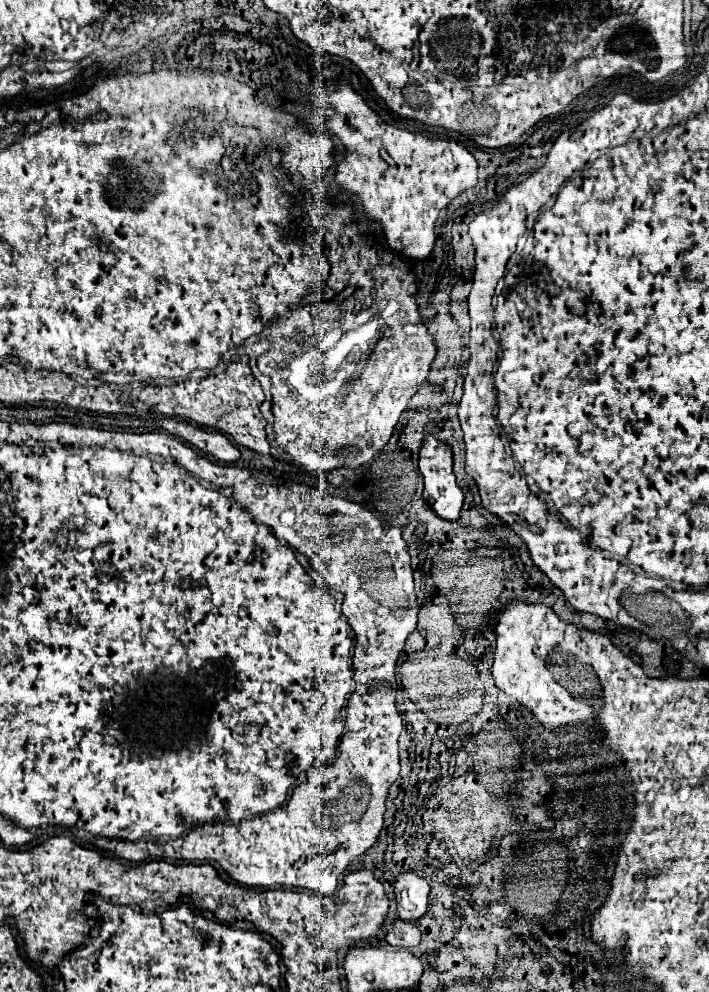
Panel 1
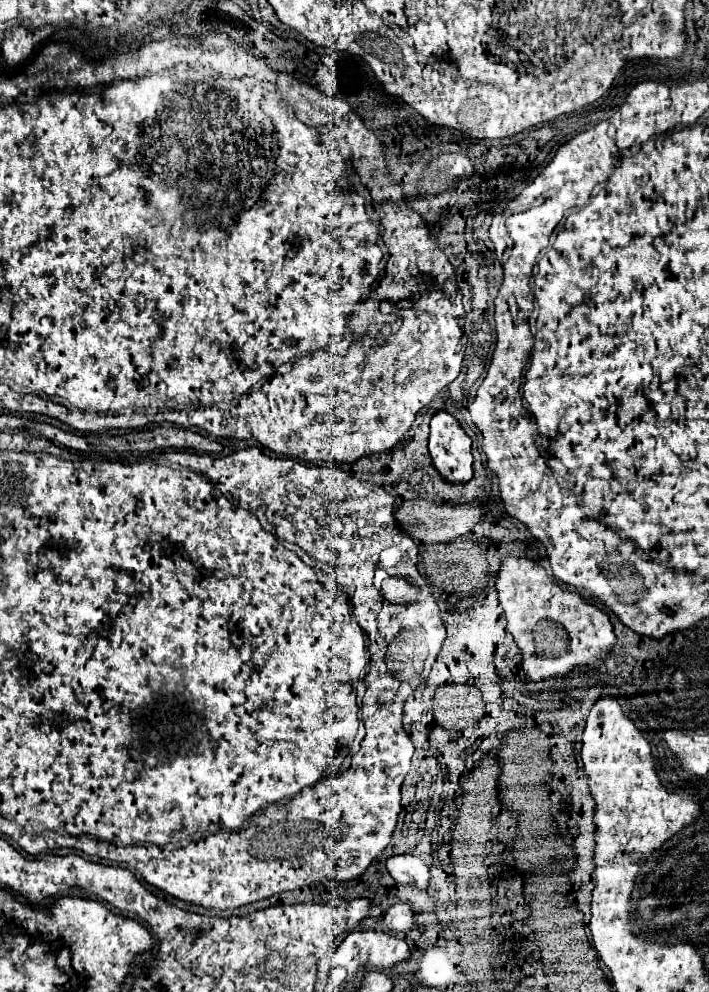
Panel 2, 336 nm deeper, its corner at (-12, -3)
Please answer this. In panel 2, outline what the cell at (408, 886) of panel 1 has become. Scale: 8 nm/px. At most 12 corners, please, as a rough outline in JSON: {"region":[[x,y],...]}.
{"region":[[415,855],[389,857],[399,885],[429,887],[429,867]]}

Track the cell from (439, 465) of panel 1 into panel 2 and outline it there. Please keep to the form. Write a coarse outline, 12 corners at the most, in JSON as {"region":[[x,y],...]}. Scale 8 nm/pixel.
{"region":[[447,411],[431,419],[429,453],[447,481],[473,477],[471,439]]}

